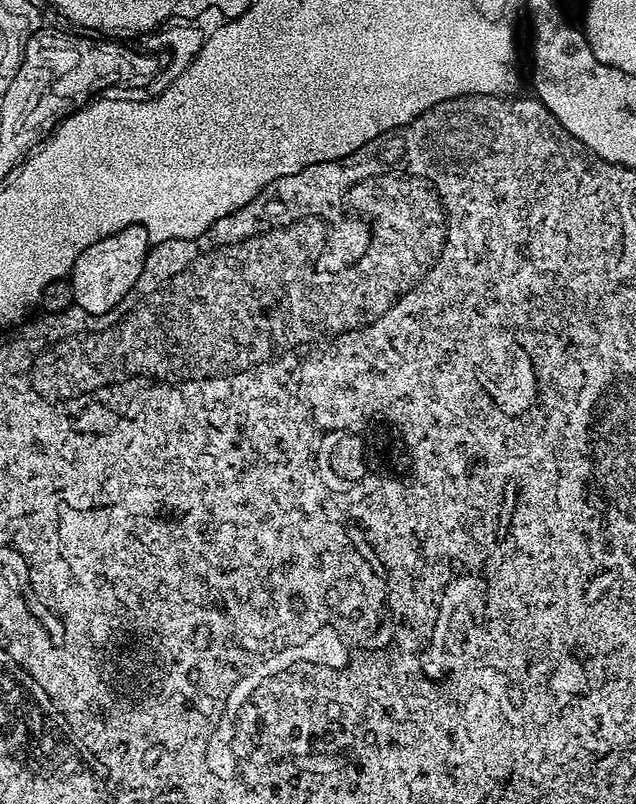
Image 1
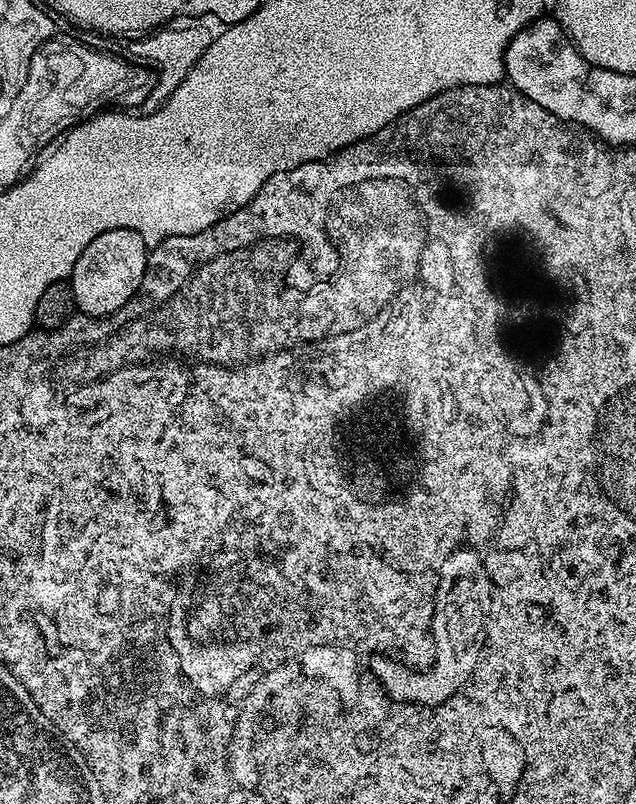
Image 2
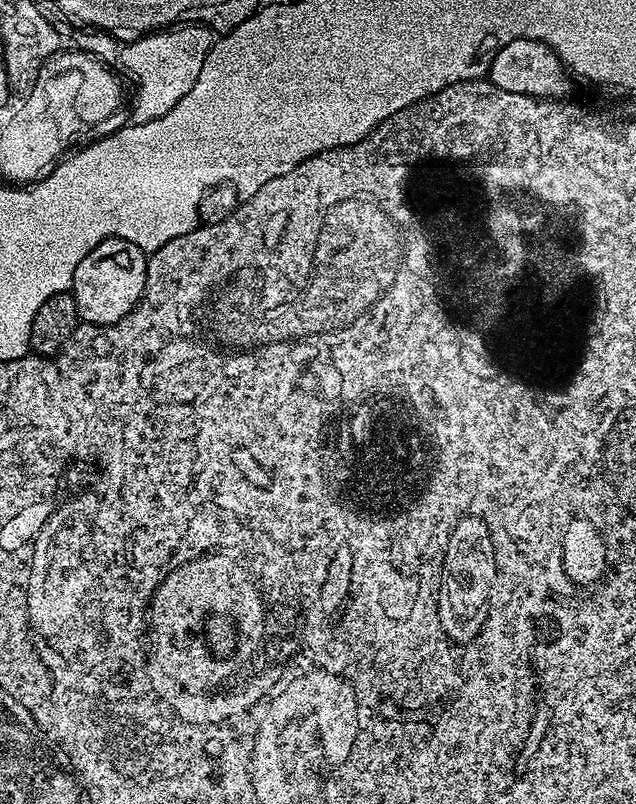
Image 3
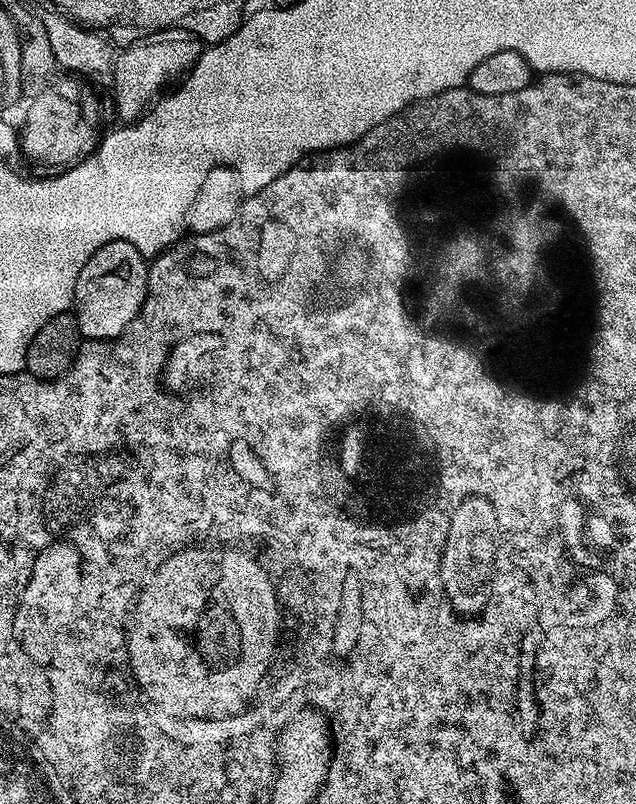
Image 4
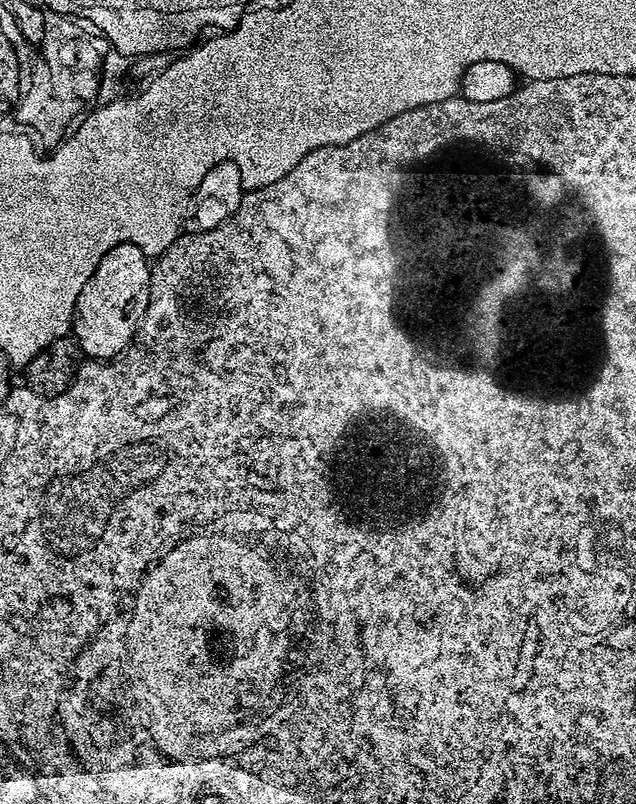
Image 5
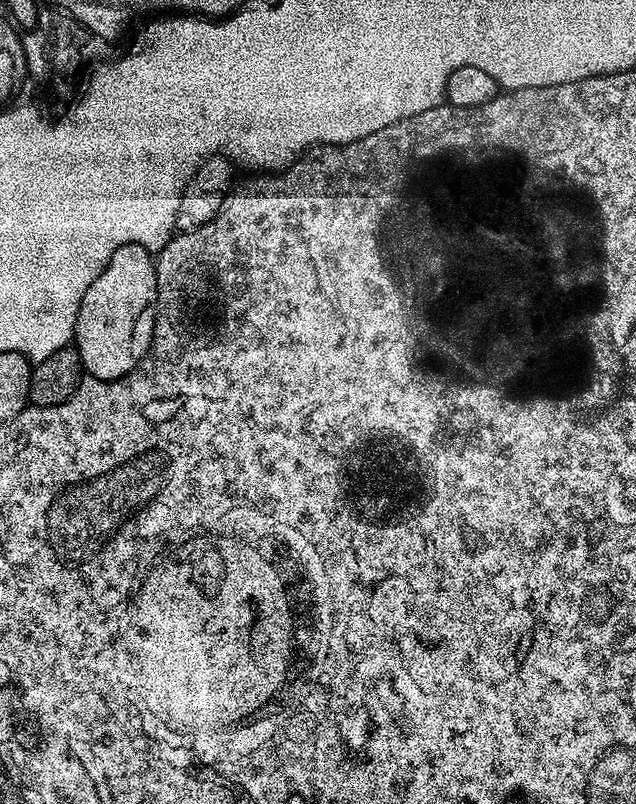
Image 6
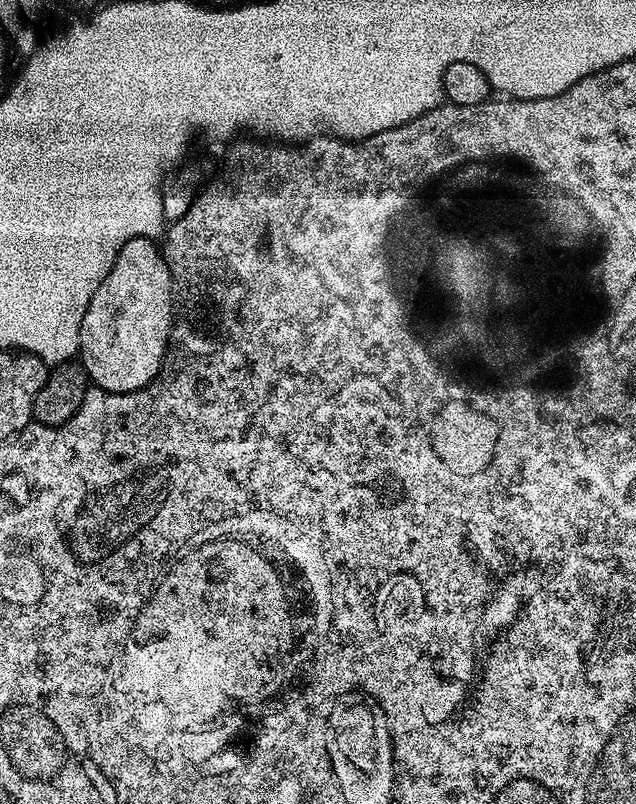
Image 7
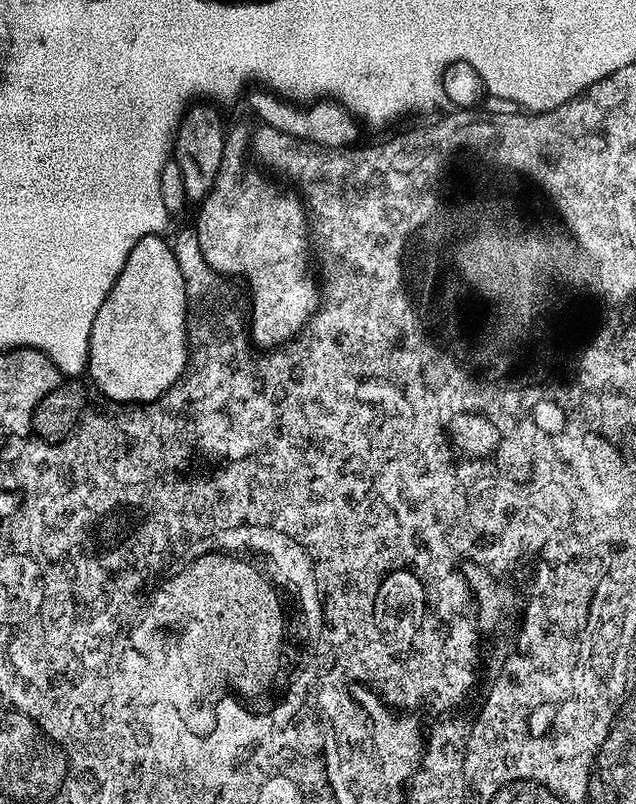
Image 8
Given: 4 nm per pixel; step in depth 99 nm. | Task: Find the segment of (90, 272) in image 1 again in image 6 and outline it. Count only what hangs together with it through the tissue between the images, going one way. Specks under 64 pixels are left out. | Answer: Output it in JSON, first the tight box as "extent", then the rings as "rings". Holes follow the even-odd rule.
{"extent":[74,244,156,380],"rings":[[[123,244],[104,265],[104,269],[90,282],[76,315],[74,347],[80,355],[80,367],[93,380],[116,380],[133,372],[140,363],[141,353],[136,353],[136,327],[140,315],[156,303],[156,265],[153,253],[137,244]]]}

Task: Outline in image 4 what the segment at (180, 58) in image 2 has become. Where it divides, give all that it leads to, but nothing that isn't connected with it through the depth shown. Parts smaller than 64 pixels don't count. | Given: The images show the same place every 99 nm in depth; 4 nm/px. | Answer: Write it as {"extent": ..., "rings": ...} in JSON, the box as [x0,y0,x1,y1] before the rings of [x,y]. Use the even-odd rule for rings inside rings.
{"extent":[112,29,204,123],"rings":[[[168,29],[157,38],[127,45],[119,51],[119,65],[112,79],[120,89],[112,96],[121,123],[135,123],[158,100],[161,94],[191,71],[204,49],[202,41],[187,29]]]}

